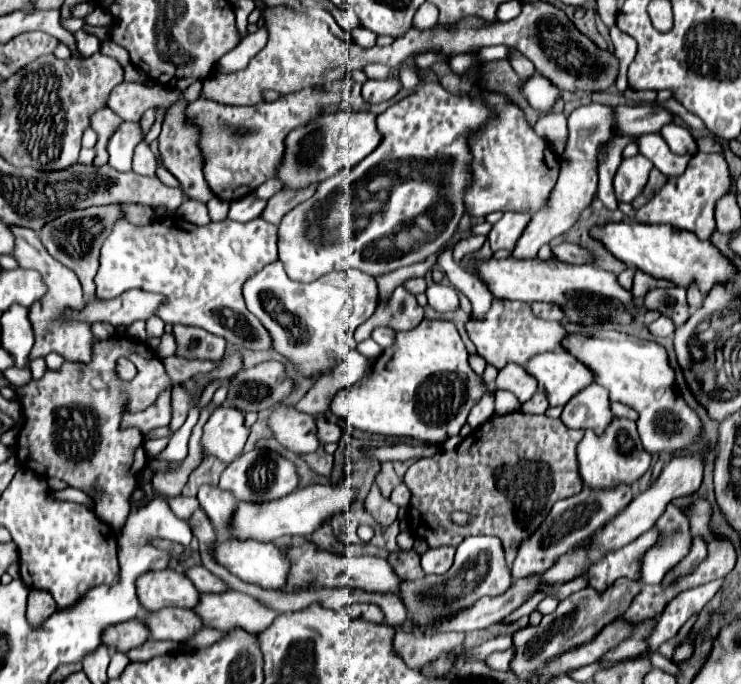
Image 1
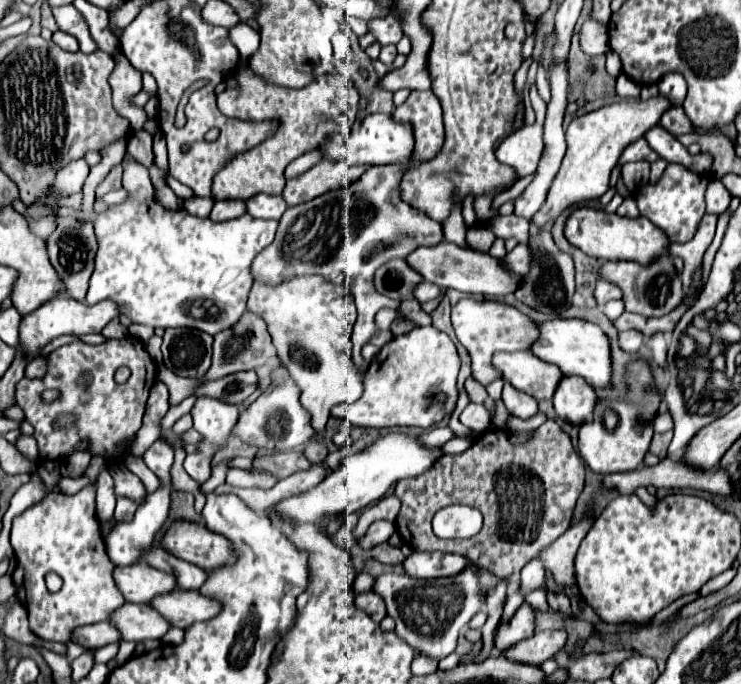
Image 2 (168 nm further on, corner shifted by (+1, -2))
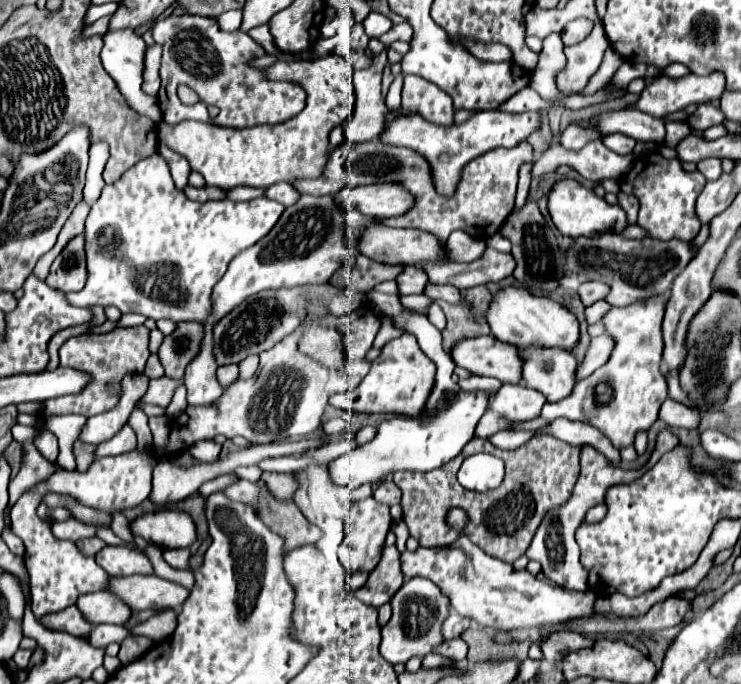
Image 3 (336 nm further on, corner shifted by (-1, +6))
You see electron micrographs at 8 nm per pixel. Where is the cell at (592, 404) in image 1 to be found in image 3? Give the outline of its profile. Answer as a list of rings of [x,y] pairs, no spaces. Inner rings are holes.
[[[523,349],[519,353],[525,361],[523,365],[525,387],[541,391],[549,403],[561,401],[573,393],[577,385],[577,361],[573,353],[563,351],[563,349]]]

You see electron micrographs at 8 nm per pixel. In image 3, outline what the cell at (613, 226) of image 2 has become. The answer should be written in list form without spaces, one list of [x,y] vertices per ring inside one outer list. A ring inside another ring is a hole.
[[[571,179],[559,181],[553,187],[553,191],[549,193],[549,213],[551,213],[551,219],[553,219],[555,227],[559,229],[559,233],[567,235],[571,239],[595,237],[595,235],[601,235],[607,231],[621,235],[625,231],[625,227],[629,227],[627,215],[619,205],[609,205],[603,197],[597,197],[591,189],[585,189],[577,181],[571,181]]]

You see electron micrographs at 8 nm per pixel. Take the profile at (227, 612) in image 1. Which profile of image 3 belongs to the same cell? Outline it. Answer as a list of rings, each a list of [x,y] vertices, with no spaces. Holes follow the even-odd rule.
[[[135,575],[135,577],[111,577],[115,581],[115,589],[111,593],[119,593],[127,605],[135,611],[143,609],[179,609],[189,599],[189,589],[177,585],[173,581],[161,579],[157,575]]]

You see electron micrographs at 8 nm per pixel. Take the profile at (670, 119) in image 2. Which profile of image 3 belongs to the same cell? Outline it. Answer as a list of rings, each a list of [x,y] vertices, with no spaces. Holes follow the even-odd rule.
[[[705,103],[705,105],[699,105],[697,113],[693,113],[693,115],[687,117],[687,123],[689,123],[695,131],[703,131],[703,129],[707,129],[707,127],[713,127],[713,125],[723,123],[723,119],[725,119],[725,117],[723,117],[723,111],[721,111],[721,109],[717,109],[717,107],[713,107],[713,105]]]

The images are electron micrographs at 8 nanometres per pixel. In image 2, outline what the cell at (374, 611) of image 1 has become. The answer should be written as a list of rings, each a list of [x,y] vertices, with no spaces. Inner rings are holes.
[[[361,593],[354,599],[354,605],[358,609],[363,609],[367,615],[373,617],[373,621],[381,621],[385,617],[385,601],[381,601],[381,595],[373,593]]]

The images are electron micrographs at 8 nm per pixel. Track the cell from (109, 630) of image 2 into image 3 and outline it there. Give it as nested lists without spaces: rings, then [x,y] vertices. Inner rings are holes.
[[[71,607],[71,609],[63,609],[59,613],[51,613],[47,617],[43,617],[43,623],[47,629],[53,629],[53,631],[65,631],[65,633],[71,633],[75,637],[87,637],[91,631],[93,631],[93,623],[89,623],[83,613],[77,609],[77,607]]]

